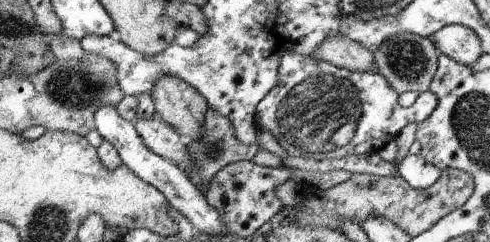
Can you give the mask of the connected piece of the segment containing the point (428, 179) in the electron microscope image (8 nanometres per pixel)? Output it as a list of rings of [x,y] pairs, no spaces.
[[[409,154],[397,164],[400,176],[413,188],[426,189],[439,180],[442,171],[419,154]]]

